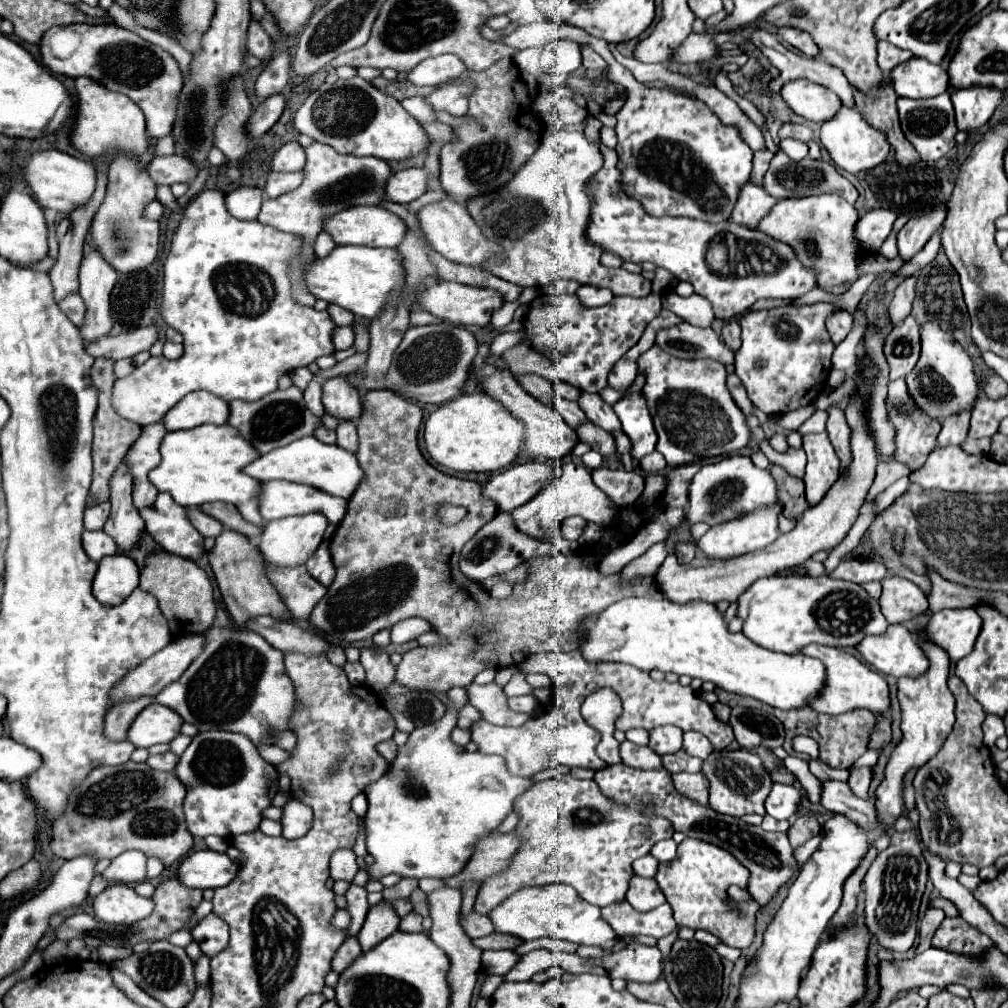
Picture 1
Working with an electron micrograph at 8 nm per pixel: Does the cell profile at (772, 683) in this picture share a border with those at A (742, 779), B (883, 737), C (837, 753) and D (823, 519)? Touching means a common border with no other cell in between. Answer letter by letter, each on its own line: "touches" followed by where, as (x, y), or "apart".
A: apart
B: apart
C: touches (783, 709)
D: touches (685, 602)

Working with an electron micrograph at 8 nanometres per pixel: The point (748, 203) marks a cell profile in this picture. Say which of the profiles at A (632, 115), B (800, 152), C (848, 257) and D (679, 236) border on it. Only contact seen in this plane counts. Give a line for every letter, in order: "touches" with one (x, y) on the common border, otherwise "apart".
A: touches (737, 197)
B: apart
C: touches (766, 215)
D: touches (742, 224)

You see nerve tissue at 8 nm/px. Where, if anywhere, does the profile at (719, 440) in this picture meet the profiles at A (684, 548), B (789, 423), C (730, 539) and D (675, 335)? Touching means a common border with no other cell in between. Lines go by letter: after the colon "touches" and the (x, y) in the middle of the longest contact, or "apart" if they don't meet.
A: apart
B: apart
C: apart
D: touches (687, 359)

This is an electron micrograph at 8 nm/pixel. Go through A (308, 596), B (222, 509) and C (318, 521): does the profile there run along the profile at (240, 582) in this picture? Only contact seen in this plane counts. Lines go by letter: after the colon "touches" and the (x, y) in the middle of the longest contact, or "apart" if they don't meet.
A: touches (277, 591)
B: touches (241, 533)
C: touches (261, 554)

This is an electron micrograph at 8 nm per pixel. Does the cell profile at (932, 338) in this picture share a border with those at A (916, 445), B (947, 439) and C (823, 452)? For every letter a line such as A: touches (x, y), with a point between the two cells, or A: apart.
A: touches (918, 405)
B: touches (955, 413)
C: apart

